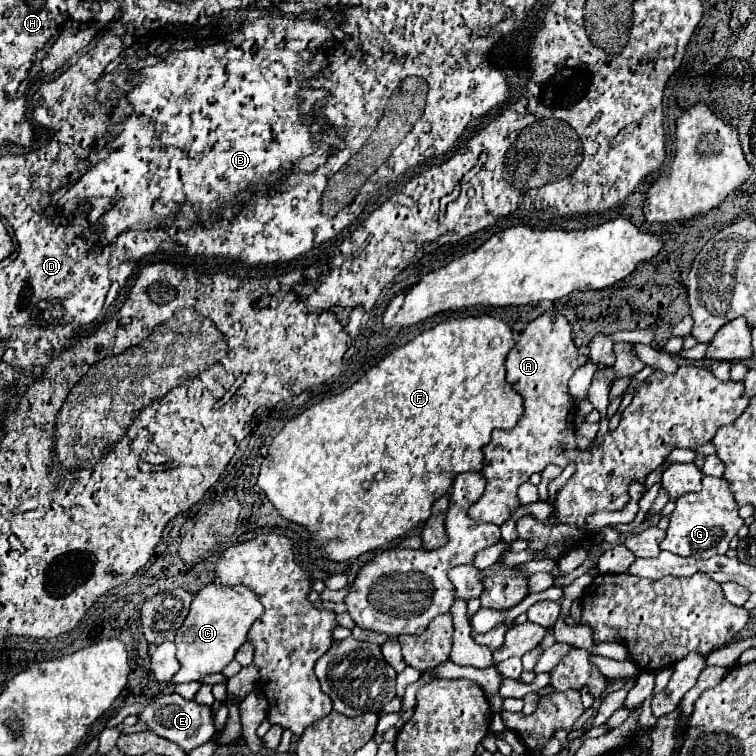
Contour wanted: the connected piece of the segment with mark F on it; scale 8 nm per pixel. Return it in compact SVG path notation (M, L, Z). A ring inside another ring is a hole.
M469 316L469 318L453 318L447 322L441 322L433 330L419 334L415 340L411 340L405 346L391 352L387 358L383 358L377 366L373 366L359 382L355 382L345 392L313 404L303 414L299 414L297 418L289 420L283 426L283 430L273 438L273 442L267 450L267 456L263 458L257 486L265 492L269 502L277 508L277 512L283 518L307 528L307 532L311 534L311 546L309 546L311 558L319 556L319 548L313 548L313 544L319 540L325 546L323 558L327 558L331 562L343 562L349 558L357 558L369 550L391 544L393 540L405 536L409 530L423 526L427 522L427 518L431 516L433 502L449 492L457 474L481 470L483 446L487 446L491 442L491 432L495 428L499 428L499 430L513 428L515 422L519 420L519 414L523 414L521 396L513 390L513 386L509 382L505 382L505 358L507 358L509 350L513 348L513 344L515 342L511 336L511 328L505 322L491 318L491 316Z

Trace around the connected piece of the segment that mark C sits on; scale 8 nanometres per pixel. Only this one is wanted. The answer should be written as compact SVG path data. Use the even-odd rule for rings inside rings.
M207 584L201 588L191 602L189 614L183 626L175 634L177 658L181 670L175 674L173 682L191 682L201 680L207 674L221 672L235 658L237 648L247 640L247 632L253 622L263 614L263 606L253 590L247 586L217 586Z

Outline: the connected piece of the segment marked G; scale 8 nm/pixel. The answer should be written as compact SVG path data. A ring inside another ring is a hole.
M705 476L703 490L697 494L683 494L677 500L675 510L671 512L671 522L667 528L667 536L661 540L659 548L669 550L677 556L693 556L693 558L711 558L717 554L725 554L731 538L743 526L743 520L737 514L735 500L731 498L731 490L723 478ZM675 538L675 544L671 544Z

